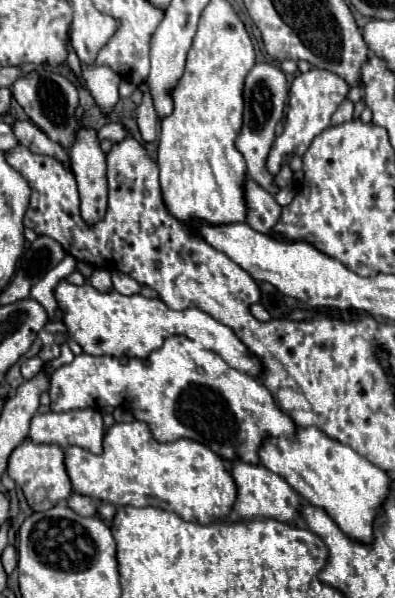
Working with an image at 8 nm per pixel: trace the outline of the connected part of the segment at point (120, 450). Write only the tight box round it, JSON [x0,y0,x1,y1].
[65,421,237,525]

